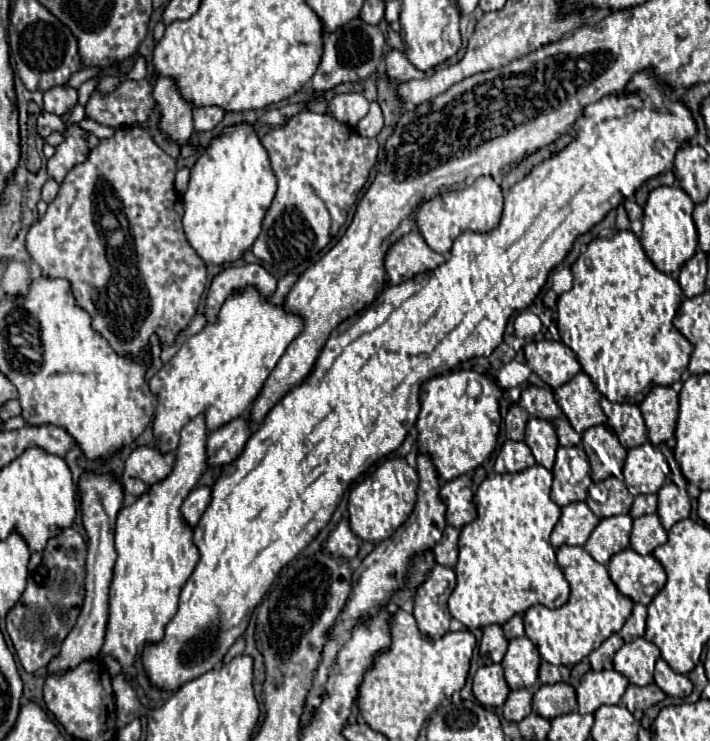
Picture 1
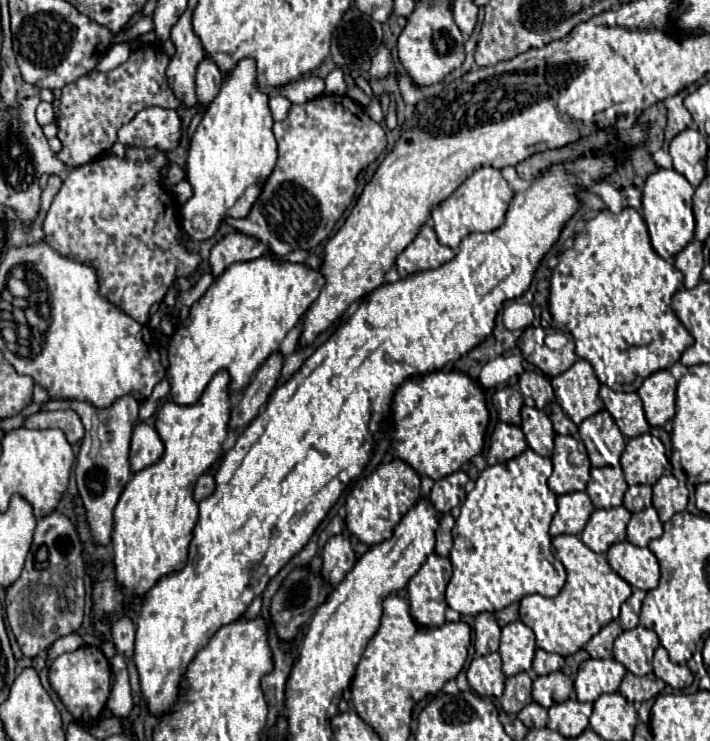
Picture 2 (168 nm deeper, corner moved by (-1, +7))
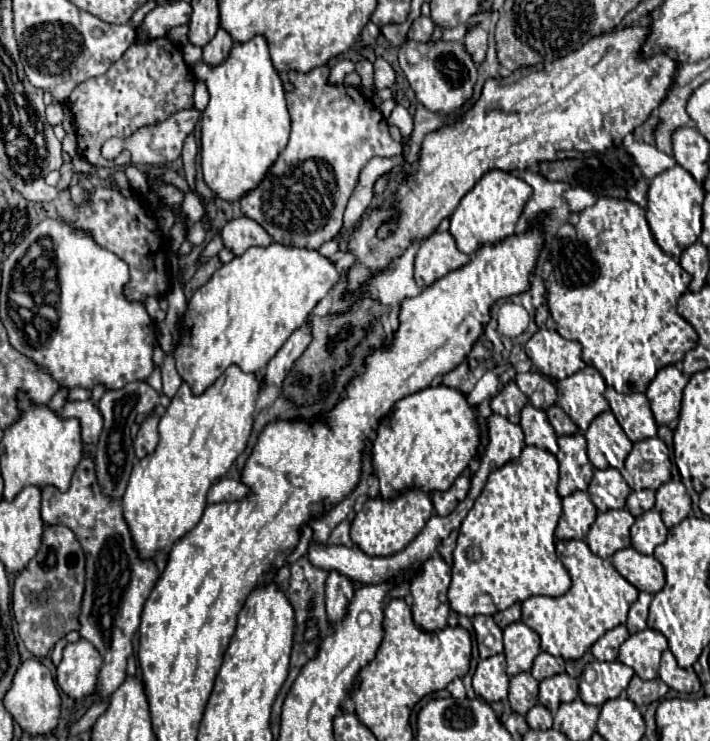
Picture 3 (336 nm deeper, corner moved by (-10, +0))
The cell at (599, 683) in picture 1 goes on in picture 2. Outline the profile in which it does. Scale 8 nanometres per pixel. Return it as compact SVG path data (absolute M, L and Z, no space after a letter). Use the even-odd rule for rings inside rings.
M585 660L575 676L575 692L579 702L595 702L601 694L617 692L625 676L625 666L617 660Z

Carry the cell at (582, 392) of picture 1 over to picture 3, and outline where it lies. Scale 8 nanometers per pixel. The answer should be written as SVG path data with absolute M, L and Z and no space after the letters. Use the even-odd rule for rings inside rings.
M584 367L578 373L556 381L558 405L566 411L572 423L584 433L594 417L608 411L608 401L604 399L606 383L594 367Z

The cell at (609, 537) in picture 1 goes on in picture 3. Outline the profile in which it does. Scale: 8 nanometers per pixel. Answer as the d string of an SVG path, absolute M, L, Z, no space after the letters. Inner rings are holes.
M616 509L616 511L604 511L598 513L596 521L590 525L590 531L586 535L588 547L594 555L608 559L616 551L630 547L630 527L634 523L634 517L628 509Z

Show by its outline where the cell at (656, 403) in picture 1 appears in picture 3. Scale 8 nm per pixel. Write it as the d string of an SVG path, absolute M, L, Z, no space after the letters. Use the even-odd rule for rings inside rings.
M668 365L658 371L652 383L646 389L646 397L650 399L650 407L658 425L672 425L680 413L682 391L688 379L676 365Z

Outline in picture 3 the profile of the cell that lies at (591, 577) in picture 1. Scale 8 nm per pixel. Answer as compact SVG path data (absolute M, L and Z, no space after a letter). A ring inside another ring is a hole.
M564 541L564 551L558 557L570 577L572 587L562 597L528 597L522 601L522 621L540 635L542 649L554 657L580 659L608 629L626 623L626 613L638 597L638 589L630 585L608 559L590 551L586 541Z

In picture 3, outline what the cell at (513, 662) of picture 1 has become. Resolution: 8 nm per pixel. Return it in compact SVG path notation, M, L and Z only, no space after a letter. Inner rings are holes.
M522 621L510 623L504 629L504 655L508 663L506 673L510 677L522 671L530 671L532 661L538 653L540 653L540 637Z

